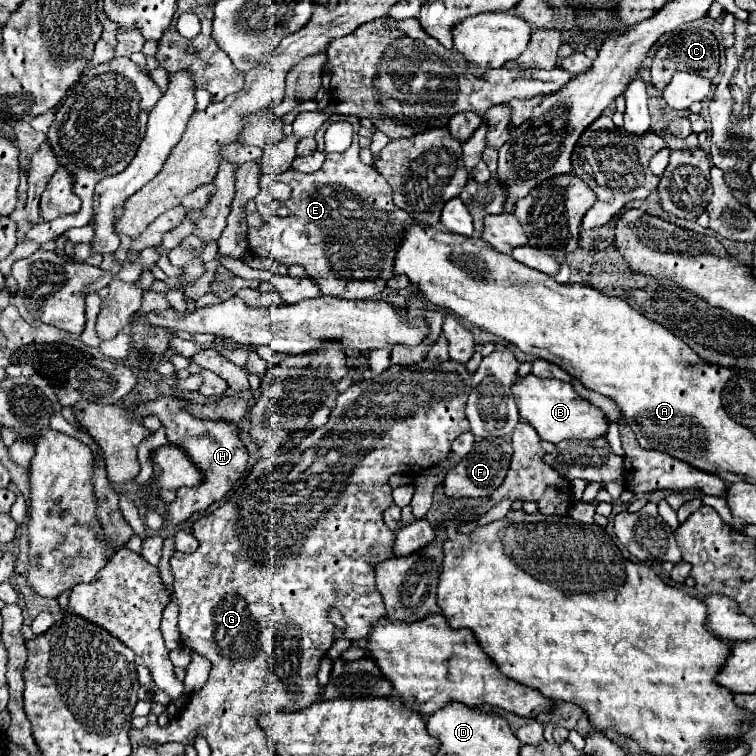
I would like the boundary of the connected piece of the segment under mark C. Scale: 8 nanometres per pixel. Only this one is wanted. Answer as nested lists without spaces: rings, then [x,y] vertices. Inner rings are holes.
[[[686,29],[680,33],[674,33],[654,55],[652,61],[652,75],[650,75],[650,83],[658,89],[664,91],[664,87],[670,83],[672,75],[678,71],[686,71],[686,73],[698,73],[700,77],[708,77],[714,79],[718,73],[718,59],[720,59],[720,51],[718,51],[718,41],[710,31],[704,29]]]

